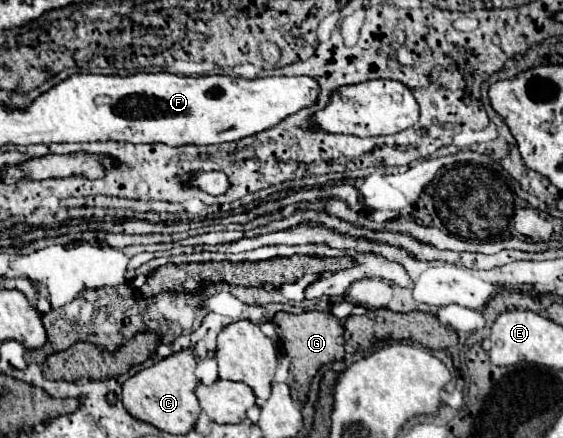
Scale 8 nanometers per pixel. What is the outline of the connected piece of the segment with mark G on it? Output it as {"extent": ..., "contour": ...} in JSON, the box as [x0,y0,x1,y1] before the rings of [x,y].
{"extent":[272,312,344,402],"contour":[[[278,312],[272,318],[272,324],[276,328],[276,334],[282,340],[284,352],[290,358],[290,378],[288,386],[292,390],[292,398],[298,402],[306,400],[310,380],[318,372],[322,364],[342,360],[344,358],[344,338],[342,338],[342,324],[340,320],[330,312],[302,312],[302,314],[288,314]]]}

